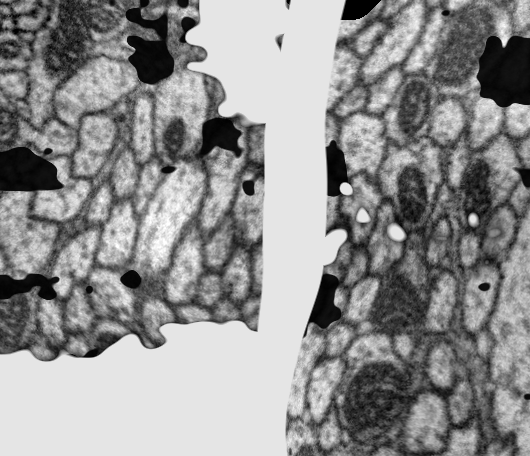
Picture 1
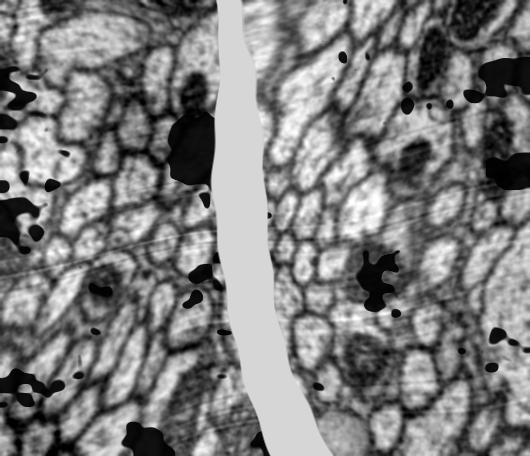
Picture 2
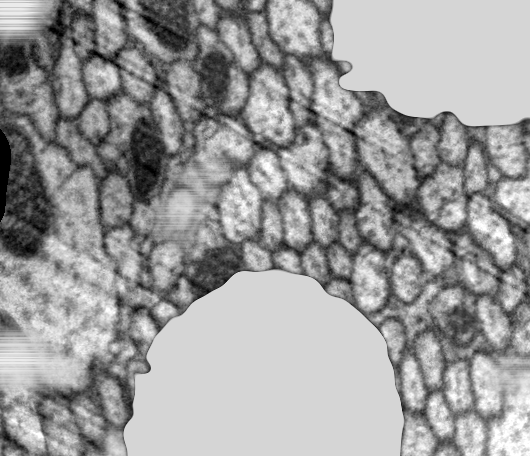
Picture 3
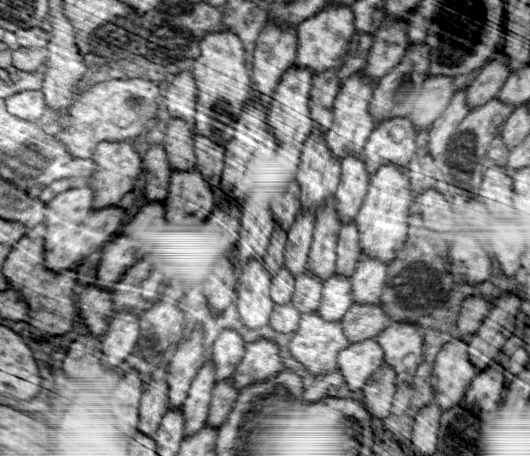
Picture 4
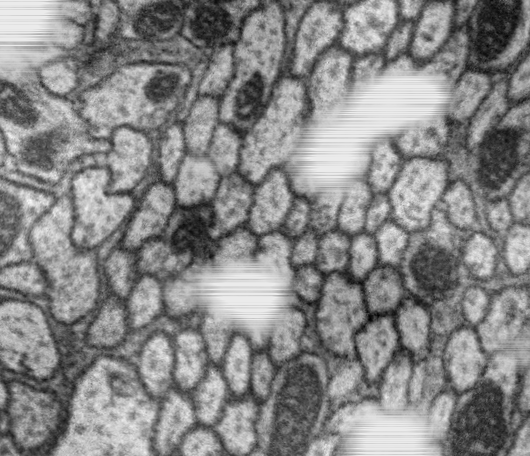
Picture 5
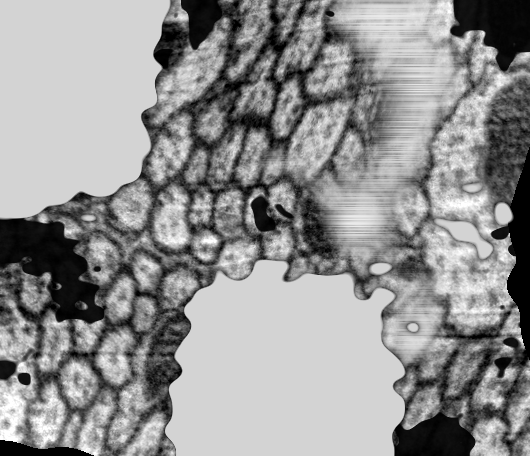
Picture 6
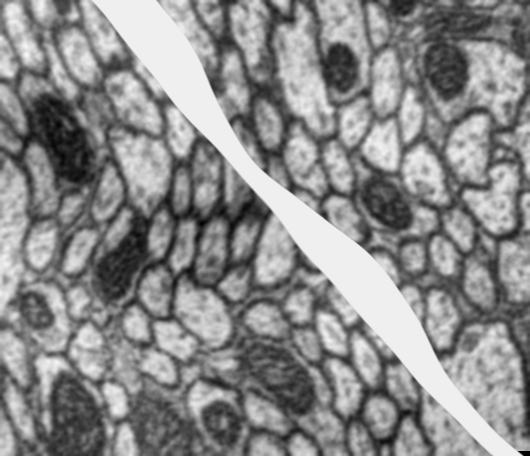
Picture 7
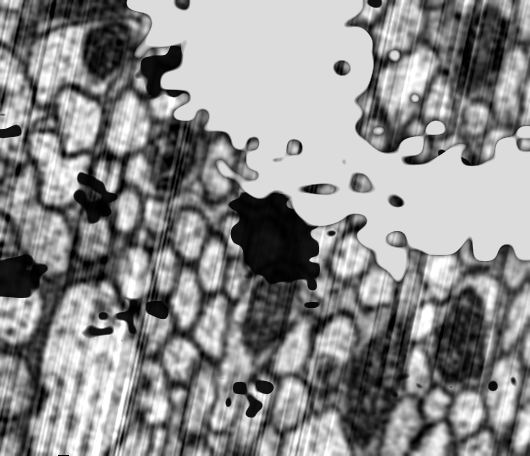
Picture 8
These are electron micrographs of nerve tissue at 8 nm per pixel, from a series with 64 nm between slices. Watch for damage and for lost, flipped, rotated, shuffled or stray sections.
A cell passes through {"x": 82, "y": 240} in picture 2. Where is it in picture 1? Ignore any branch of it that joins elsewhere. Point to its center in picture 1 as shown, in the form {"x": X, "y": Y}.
{"x": 79, "y": 315}

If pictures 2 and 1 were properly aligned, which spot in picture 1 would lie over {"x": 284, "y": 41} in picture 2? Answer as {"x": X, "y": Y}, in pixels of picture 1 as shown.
{"x": 210, "y": 95}

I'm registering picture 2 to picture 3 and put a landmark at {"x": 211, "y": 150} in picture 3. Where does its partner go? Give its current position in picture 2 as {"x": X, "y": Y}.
{"x": 432, "y": 130}

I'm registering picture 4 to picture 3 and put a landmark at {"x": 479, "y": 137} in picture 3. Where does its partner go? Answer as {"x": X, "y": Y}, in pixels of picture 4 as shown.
{"x": 150, "y": 156}

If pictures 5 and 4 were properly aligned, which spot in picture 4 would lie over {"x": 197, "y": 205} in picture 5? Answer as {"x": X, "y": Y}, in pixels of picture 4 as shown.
{"x": 193, "y": 210}

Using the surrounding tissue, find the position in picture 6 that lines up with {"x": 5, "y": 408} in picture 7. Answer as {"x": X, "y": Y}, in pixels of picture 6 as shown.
{"x": 425, "y": 370}

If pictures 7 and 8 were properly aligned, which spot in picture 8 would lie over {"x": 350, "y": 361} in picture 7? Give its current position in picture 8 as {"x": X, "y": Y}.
{"x": 199, "y": 314}

